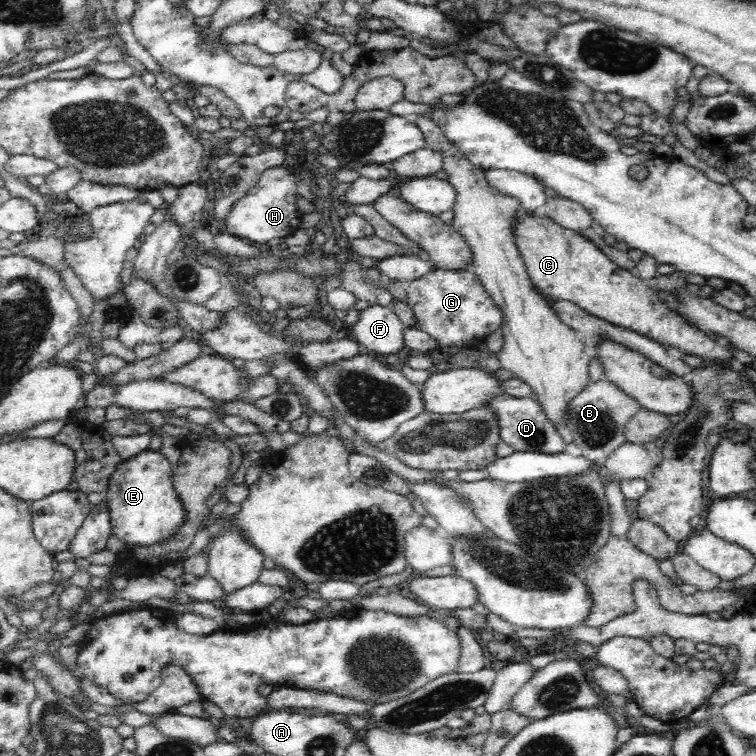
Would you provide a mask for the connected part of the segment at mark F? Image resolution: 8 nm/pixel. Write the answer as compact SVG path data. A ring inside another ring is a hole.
M370 303L369 307L360 310L358 321L348 329L354 332L354 340L358 340L366 351L378 352L378 356L384 360L405 348L403 322L387 306Z

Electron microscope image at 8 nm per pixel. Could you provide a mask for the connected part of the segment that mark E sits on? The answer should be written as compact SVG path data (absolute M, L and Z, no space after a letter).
M146 450L131 460L121 460L118 469L111 475L106 501L111 513L112 534L116 534L126 546L152 546L166 541L187 520L187 511L173 486L173 468L159 451Z

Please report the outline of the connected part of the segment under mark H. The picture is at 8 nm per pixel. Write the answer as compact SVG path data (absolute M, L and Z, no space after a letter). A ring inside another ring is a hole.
M282 165L268 168L262 172L256 186L252 186L248 190L248 194L242 196L230 208L230 214L226 216L225 220L225 232L260 246L268 245L273 238L284 240L292 235L299 228L303 216L296 208L297 182L294 175L294 172L283 168Z

